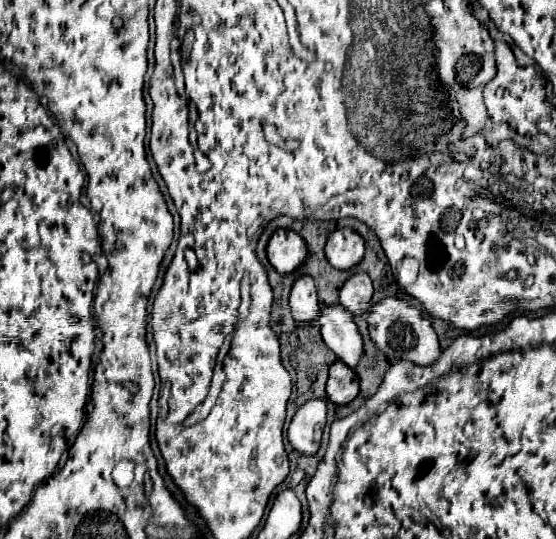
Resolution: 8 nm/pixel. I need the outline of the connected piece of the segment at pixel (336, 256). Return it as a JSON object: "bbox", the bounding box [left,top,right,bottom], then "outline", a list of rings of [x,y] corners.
{"bbox":[325,228,365,270],"outline":[[[339,228],[331,232],[325,244],[325,256],[329,264],[337,270],[347,270],[359,264],[363,252],[365,252],[365,242],[361,234],[357,234],[351,228]]]}

